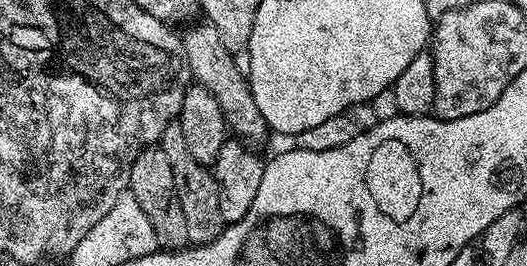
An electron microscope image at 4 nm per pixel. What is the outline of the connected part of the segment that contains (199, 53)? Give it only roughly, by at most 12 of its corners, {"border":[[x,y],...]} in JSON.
{"border":[[208,24],[180,35],[196,85],[226,127],[257,144],[267,127],[234,51]]}

